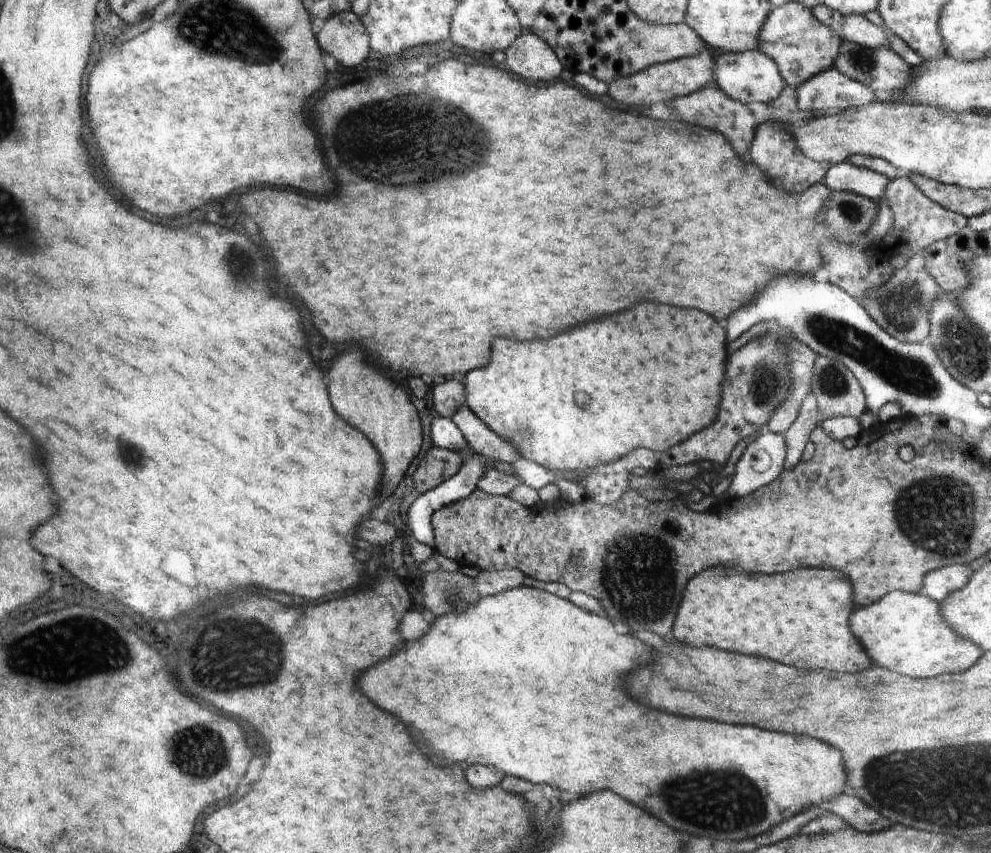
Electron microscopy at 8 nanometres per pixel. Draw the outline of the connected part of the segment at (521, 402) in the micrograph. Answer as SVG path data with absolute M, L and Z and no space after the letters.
M640 302L630 312L620 312L618 316L604 316L602 320L590 320L590 324L582 324L556 336L548 342L508 342L506 338L494 340L494 360L486 368L469 372L466 377L465 404L478 416L482 422L498 433L505 442L509 443L520 457L536 462L548 470L564 472L573 470L585 472L596 467L613 463L632 452L634 448L650 448L651 451L668 452L672 447L684 443L698 431L709 427L716 419L721 406L722 383L725 380L726 366L726 332L718 322L700 310L684 310L664 304Z

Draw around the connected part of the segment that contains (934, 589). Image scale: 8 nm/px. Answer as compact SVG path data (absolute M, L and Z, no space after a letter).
M970 565L944 566L940 570L930 572L930 576L926 576L926 588L922 588L922 594L930 596L932 600L944 602L946 596L964 588L972 575Z

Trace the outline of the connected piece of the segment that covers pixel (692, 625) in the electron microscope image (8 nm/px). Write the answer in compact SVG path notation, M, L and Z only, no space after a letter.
M708 568L702 576L690 580L686 600L681 602L673 624L674 636L690 646L716 646L728 652L742 652L748 656L762 656L806 670L834 670L858 672L872 666L872 660L862 650L860 642L850 630L850 614L854 610L852 584L848 576L838 570L800 568L784 574L750 574L728 568Z

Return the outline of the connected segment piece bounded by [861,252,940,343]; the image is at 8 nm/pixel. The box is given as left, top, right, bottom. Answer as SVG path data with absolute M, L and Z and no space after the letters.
M920 252L908 258L901 269L894 271L893 275L869 293L861 304L890 336L897 337L899 341L922 343L927 341L930 330L928 311L939 292L938 283L925 267L925 256Z

